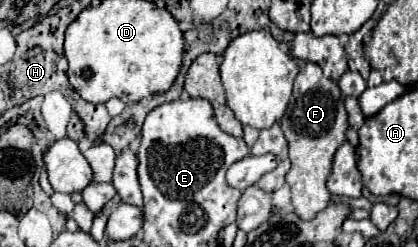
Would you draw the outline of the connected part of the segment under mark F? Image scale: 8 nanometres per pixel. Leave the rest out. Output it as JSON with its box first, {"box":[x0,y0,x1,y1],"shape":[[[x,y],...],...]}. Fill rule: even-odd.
{"box":[280,64,348,220],"shape":[[[306,64],[294,82],[294,94],[288,102],[288,110],[280,120],[282,132],[290,146],[292,168],[286,174],[286,182],[292,190],[294,214],[300,220],[314,220],[320,210],[330,204],[330,192],[326,180],[332,174],[332,162],[336,150],[346,142],[348,114],[344,108],[344,96],[338,84],[324,76],[318,64]]]}

